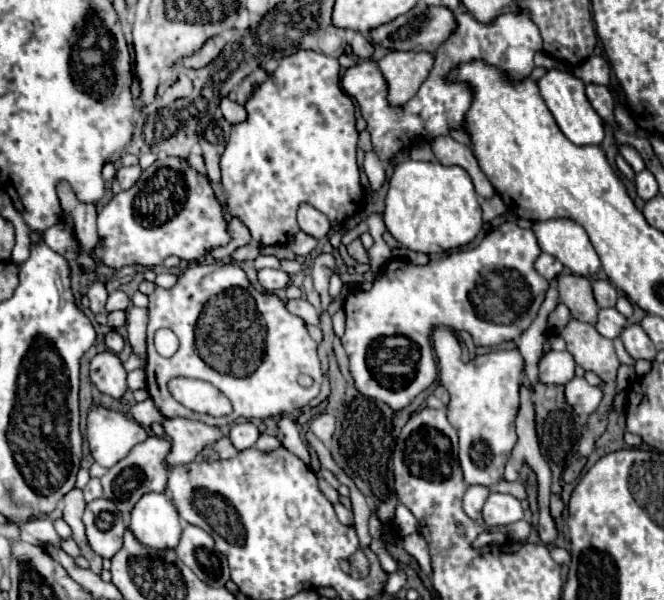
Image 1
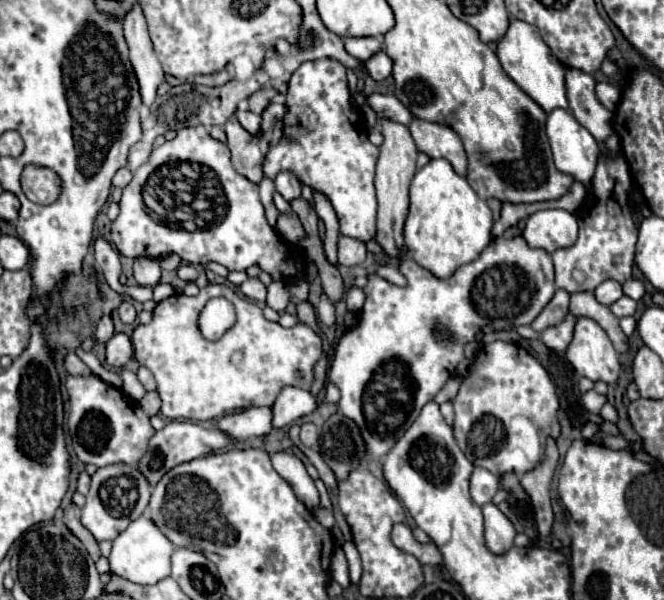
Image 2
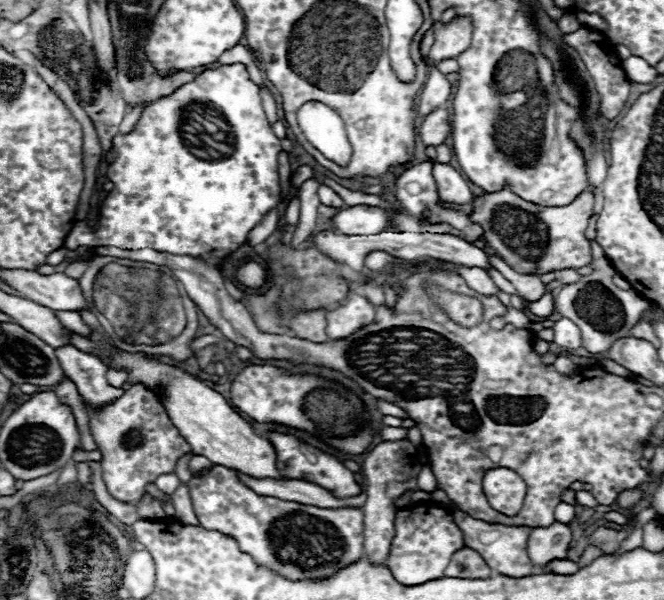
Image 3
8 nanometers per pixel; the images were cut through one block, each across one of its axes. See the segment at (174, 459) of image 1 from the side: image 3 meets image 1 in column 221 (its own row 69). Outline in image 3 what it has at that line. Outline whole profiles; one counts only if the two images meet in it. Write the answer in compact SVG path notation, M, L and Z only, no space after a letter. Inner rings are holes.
M424 58L424 62L430 66L430 76L428 76L428 82L424 84L424 90L422 90L420 102L418 102L418 112L422 116L426 116L434 108L442 106L452 92L452 84L446 80L446 76L442 76L442 72L438 72L438 68L434 66L434 60Z

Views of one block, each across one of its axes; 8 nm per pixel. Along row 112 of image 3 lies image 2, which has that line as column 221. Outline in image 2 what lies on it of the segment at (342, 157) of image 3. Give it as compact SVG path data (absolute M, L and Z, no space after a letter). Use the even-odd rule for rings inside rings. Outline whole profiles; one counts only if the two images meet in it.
M212 298L198 316L198 328L206 340L218 340L236 324L234 306L226 298Z

